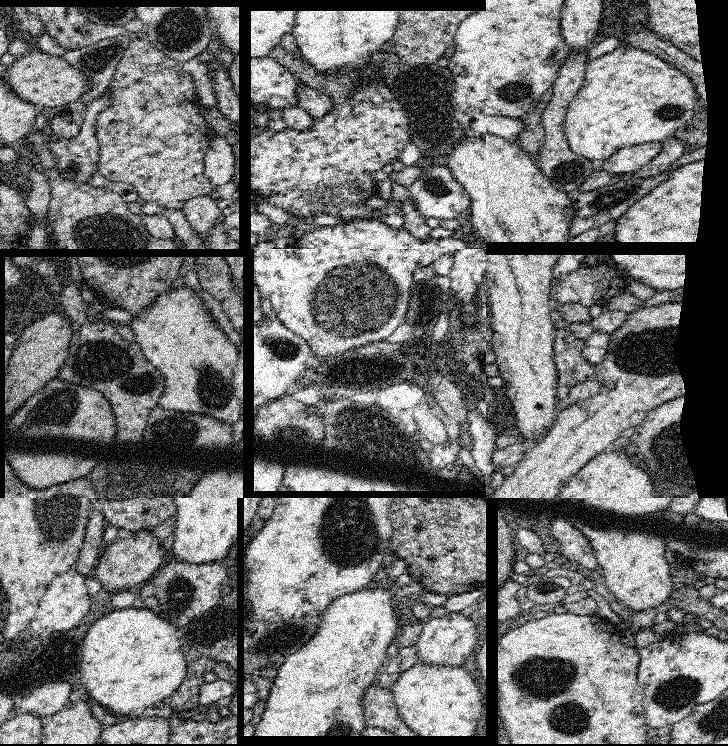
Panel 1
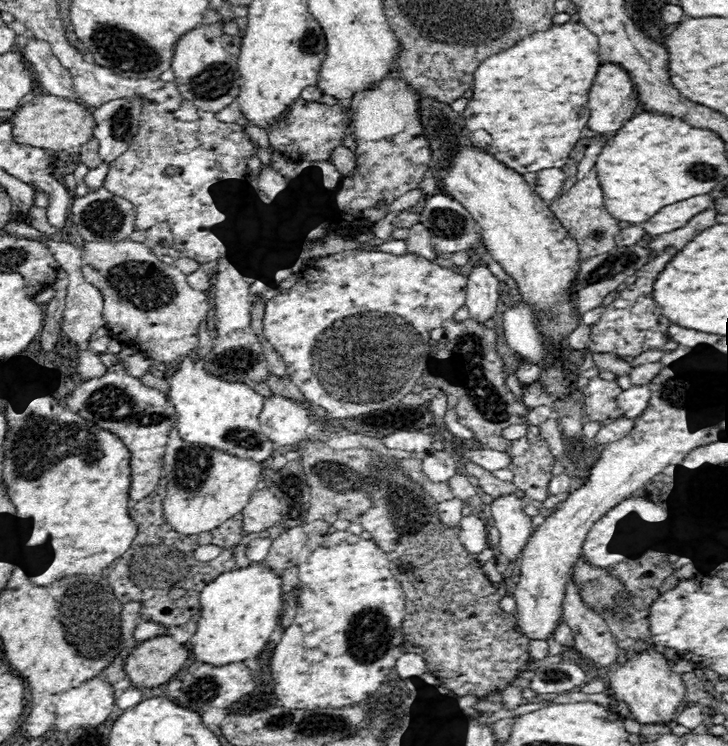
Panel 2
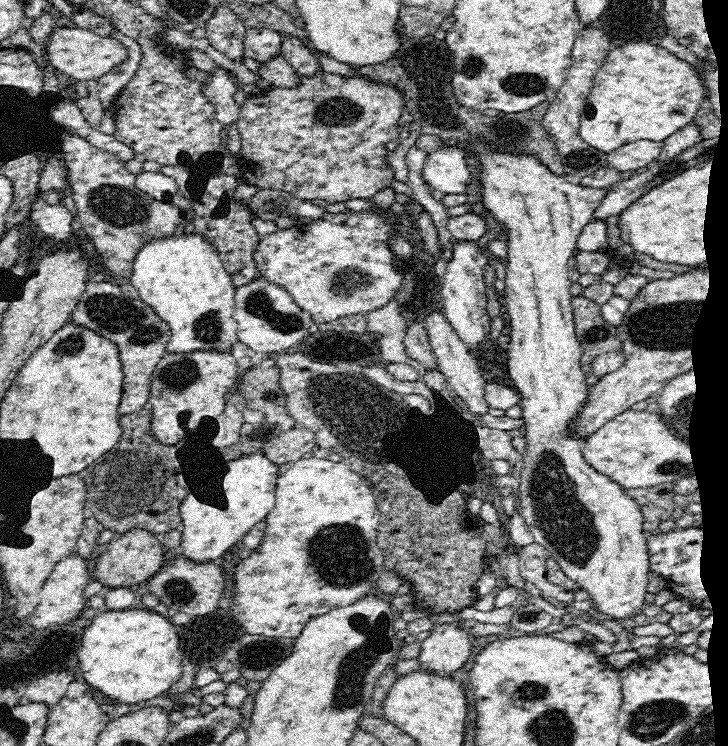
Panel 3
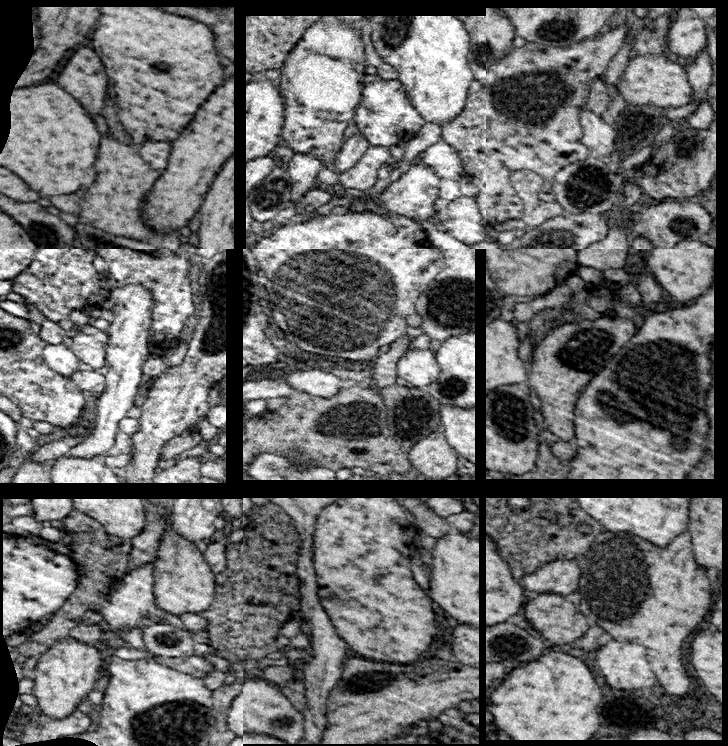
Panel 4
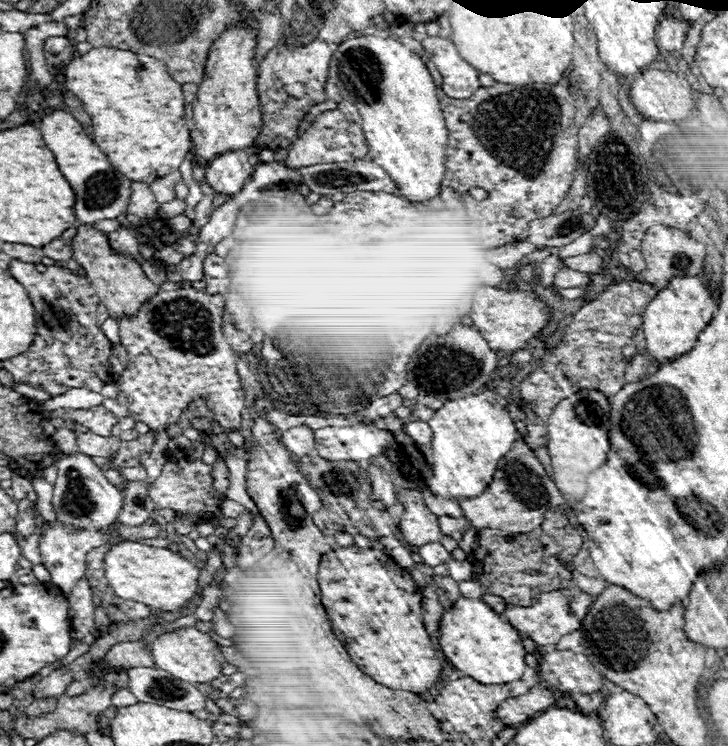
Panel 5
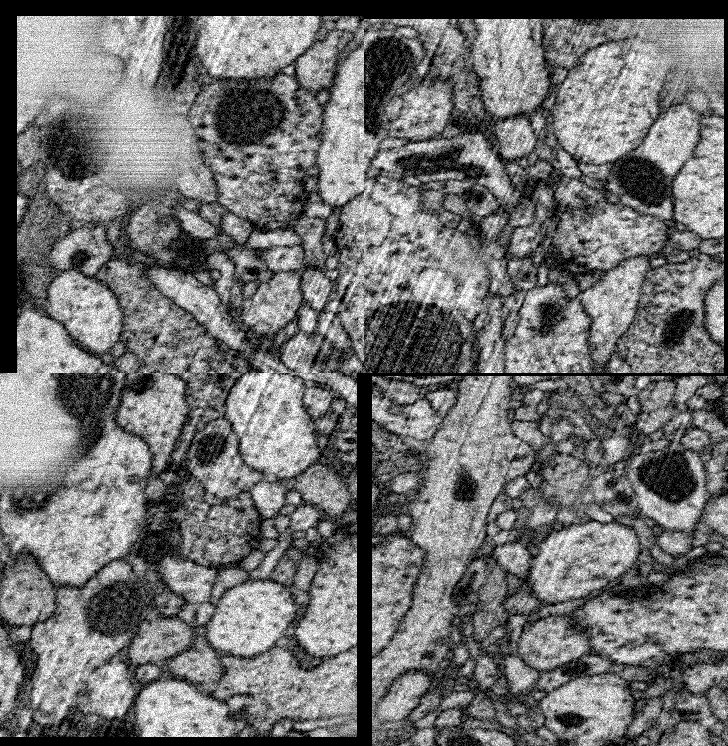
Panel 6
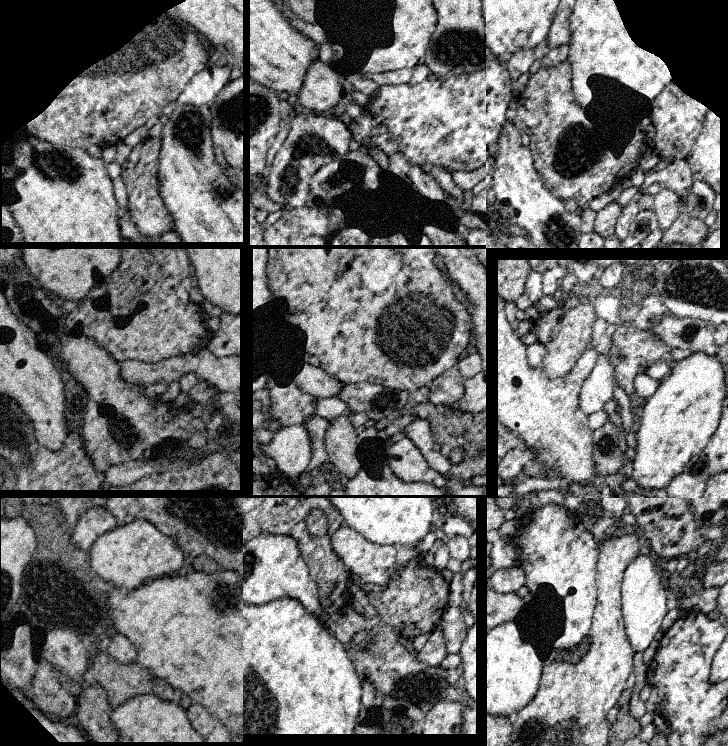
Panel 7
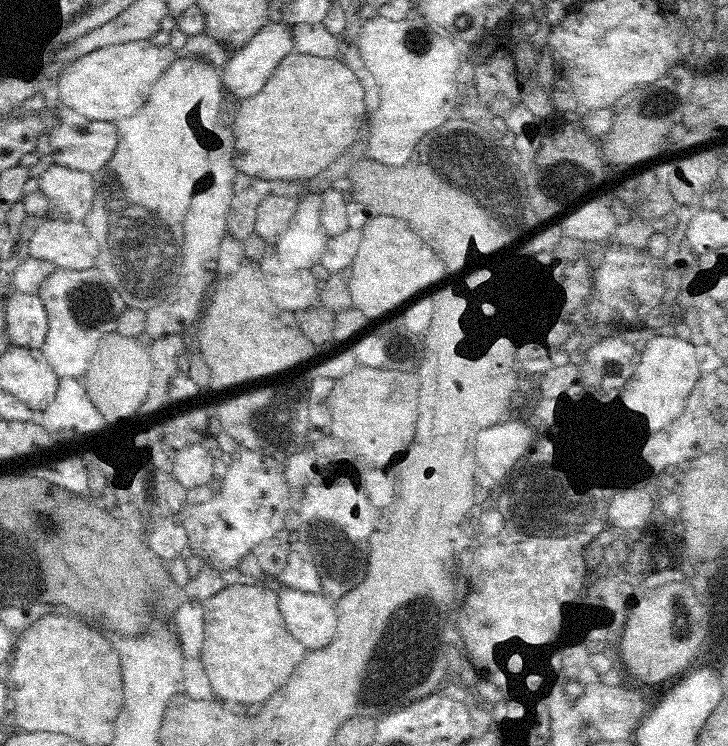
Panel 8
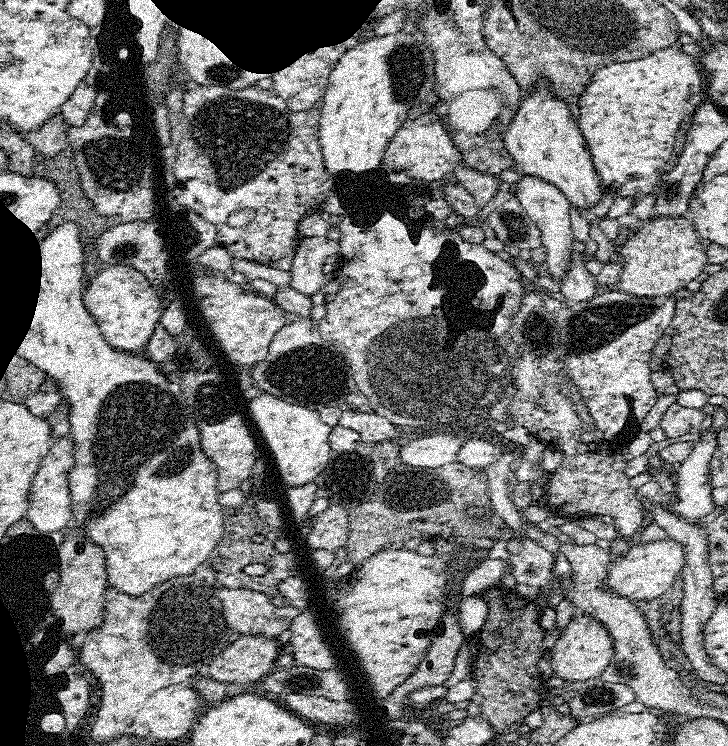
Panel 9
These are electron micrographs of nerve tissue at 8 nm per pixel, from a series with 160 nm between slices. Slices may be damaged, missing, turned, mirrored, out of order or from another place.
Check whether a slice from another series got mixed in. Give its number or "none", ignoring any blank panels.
8

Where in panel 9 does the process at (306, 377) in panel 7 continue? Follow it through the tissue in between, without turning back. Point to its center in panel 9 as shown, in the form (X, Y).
(305, 276)

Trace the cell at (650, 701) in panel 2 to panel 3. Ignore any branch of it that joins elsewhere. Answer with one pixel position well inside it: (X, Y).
(588, 525)

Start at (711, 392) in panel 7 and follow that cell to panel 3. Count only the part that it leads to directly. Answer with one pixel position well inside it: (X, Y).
(634, 450)

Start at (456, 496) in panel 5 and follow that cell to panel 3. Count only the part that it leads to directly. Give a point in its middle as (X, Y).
(181, 278)

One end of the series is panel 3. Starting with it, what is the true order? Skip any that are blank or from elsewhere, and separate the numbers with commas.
3, 1, 2, 4, 9, 5, 6, 7

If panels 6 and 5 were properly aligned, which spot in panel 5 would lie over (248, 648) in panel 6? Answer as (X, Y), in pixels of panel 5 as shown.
(488, 692)

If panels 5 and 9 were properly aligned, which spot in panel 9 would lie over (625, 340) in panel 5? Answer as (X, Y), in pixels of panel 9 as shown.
(180, 343)

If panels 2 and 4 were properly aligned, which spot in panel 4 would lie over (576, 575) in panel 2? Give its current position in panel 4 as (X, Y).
(141, 534)

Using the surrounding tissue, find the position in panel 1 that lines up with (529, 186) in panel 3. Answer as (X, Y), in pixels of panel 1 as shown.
(516, 193)

